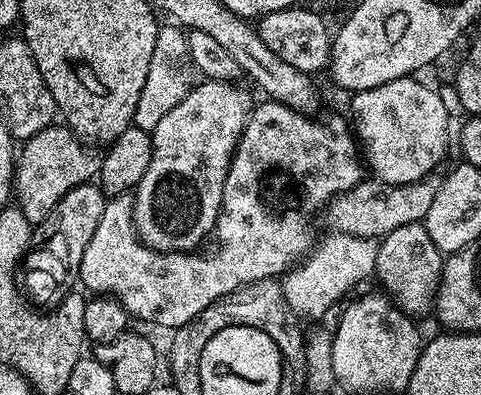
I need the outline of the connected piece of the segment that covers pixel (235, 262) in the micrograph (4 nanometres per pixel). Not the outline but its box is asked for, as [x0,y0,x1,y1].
[78,99,362,328]

